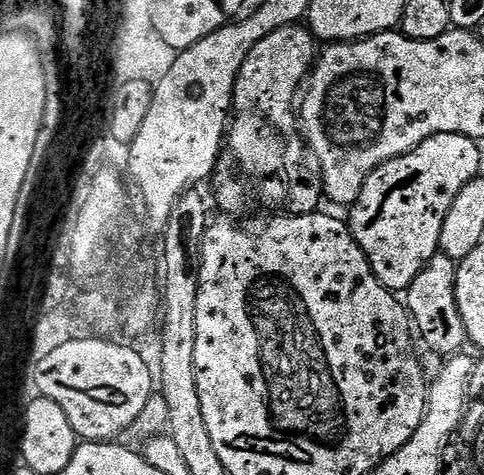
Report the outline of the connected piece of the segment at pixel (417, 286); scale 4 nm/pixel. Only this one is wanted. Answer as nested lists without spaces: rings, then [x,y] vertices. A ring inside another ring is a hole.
[[[432,256],[427,266],[419,270],[415,282],[411,282],[411,286],[403,293],[403,303],[409,309],[411,323],[420,343],[422,340],[440,358],[458,355],[464,349],[461,347],[467,344],[457,301],[457,265],[458,261],[449,256]]]

